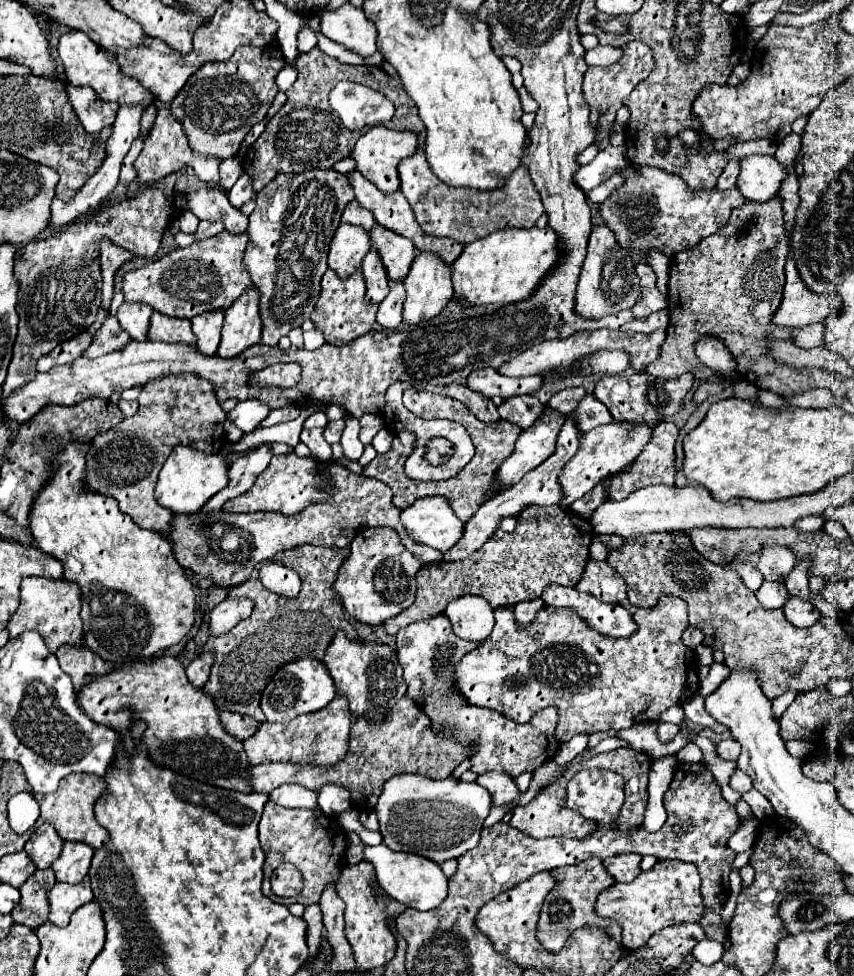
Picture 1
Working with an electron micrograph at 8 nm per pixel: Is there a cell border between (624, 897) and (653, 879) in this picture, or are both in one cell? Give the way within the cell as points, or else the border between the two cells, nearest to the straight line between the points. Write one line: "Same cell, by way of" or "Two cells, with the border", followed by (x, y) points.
Same cell, by way of (638, 884)

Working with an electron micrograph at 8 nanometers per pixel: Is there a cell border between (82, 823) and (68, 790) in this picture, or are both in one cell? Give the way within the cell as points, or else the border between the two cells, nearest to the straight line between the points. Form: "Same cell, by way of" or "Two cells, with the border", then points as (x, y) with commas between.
Same cell, by way of (76, 807)

